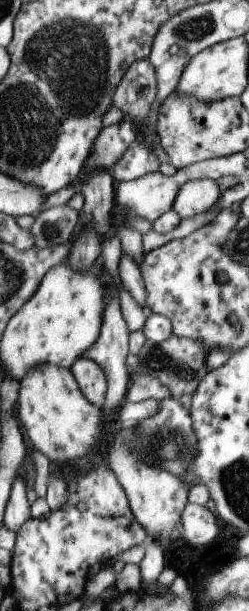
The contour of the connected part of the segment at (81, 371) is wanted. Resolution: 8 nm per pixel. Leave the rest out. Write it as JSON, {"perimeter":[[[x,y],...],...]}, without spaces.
{"perimeter":[[[79,358],[70,370],[83,395],[93,405],[102,409],[107,395],[107,377],[103,369],[89,358]]]}

